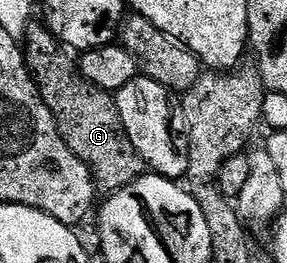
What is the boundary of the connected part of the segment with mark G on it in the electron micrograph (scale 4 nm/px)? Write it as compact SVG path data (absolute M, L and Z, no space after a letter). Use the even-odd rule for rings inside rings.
M32 22L27 25L27 33L21 38L23 58L27 68L35 80L37 90L49 106L53 118L57 122L57 130L61 138L89 166L91 180L100 193L119 192L129 186L138 176L144 175L145 165L141 154L133 150L133 142L129 142L129 134L125 134L125 126L121 122L121 114L117 114L117 102L114 95L89 82L79 72L78 63L66 56L64 45L43 22Z

